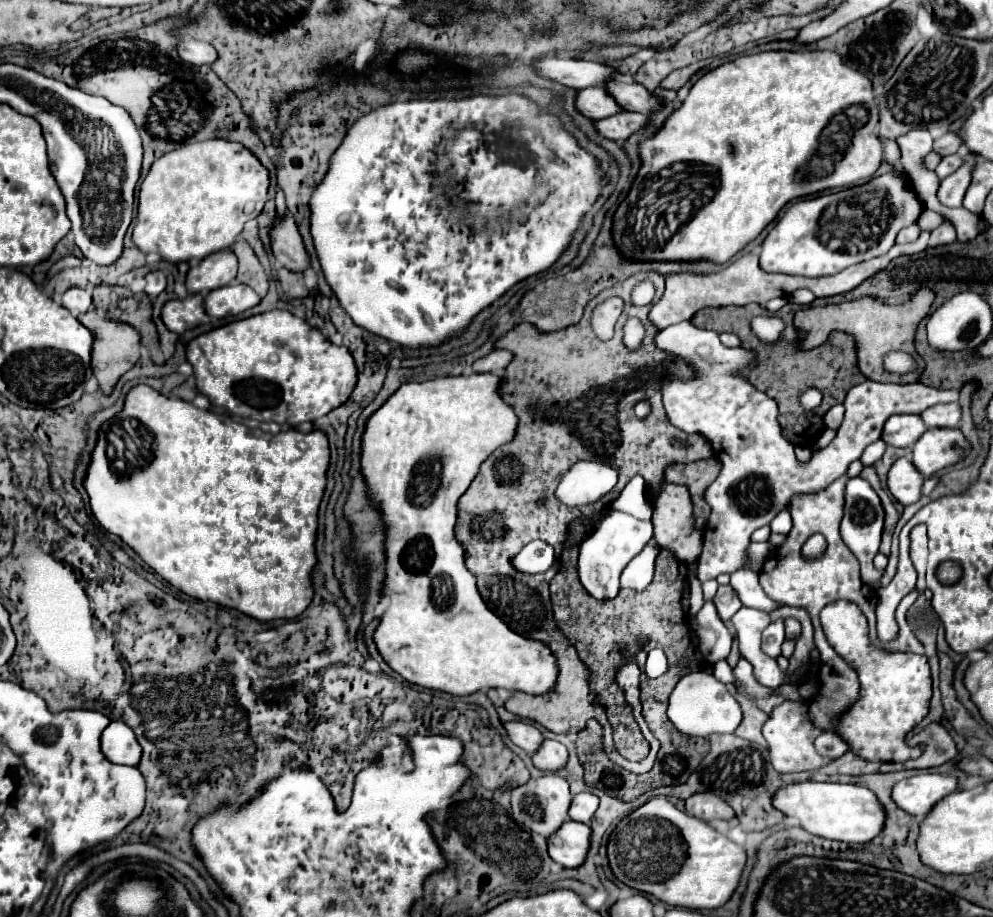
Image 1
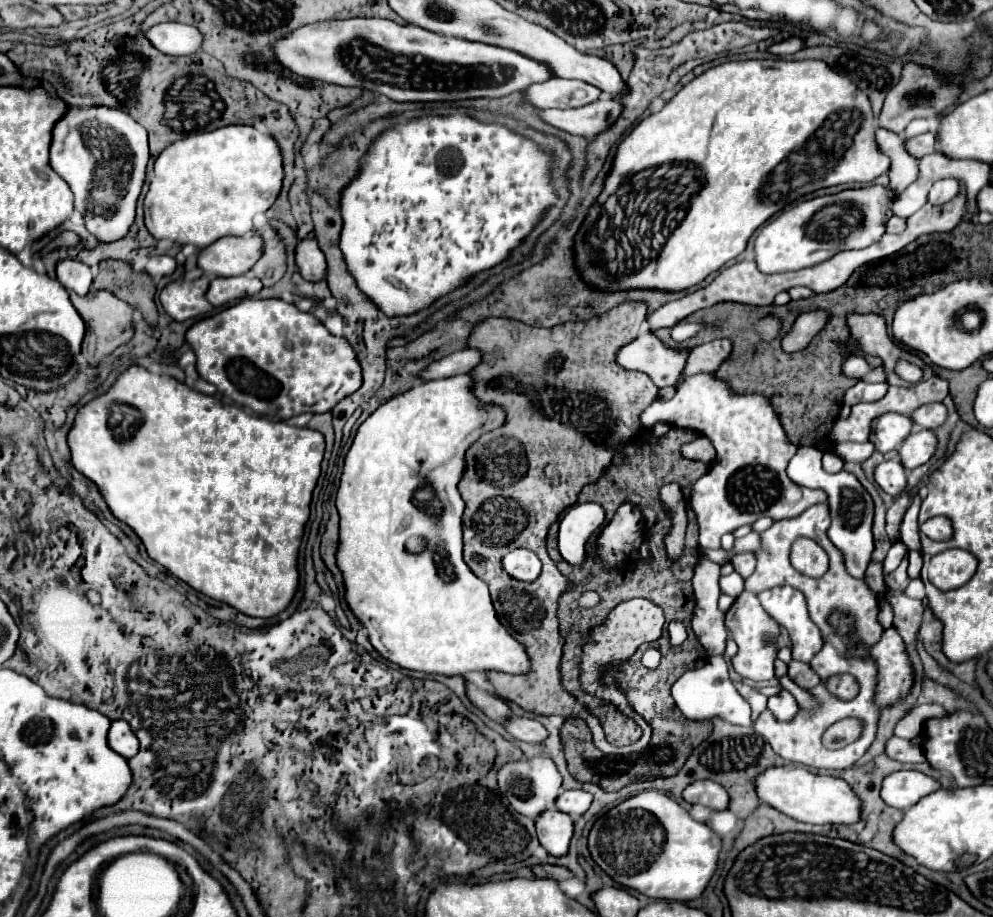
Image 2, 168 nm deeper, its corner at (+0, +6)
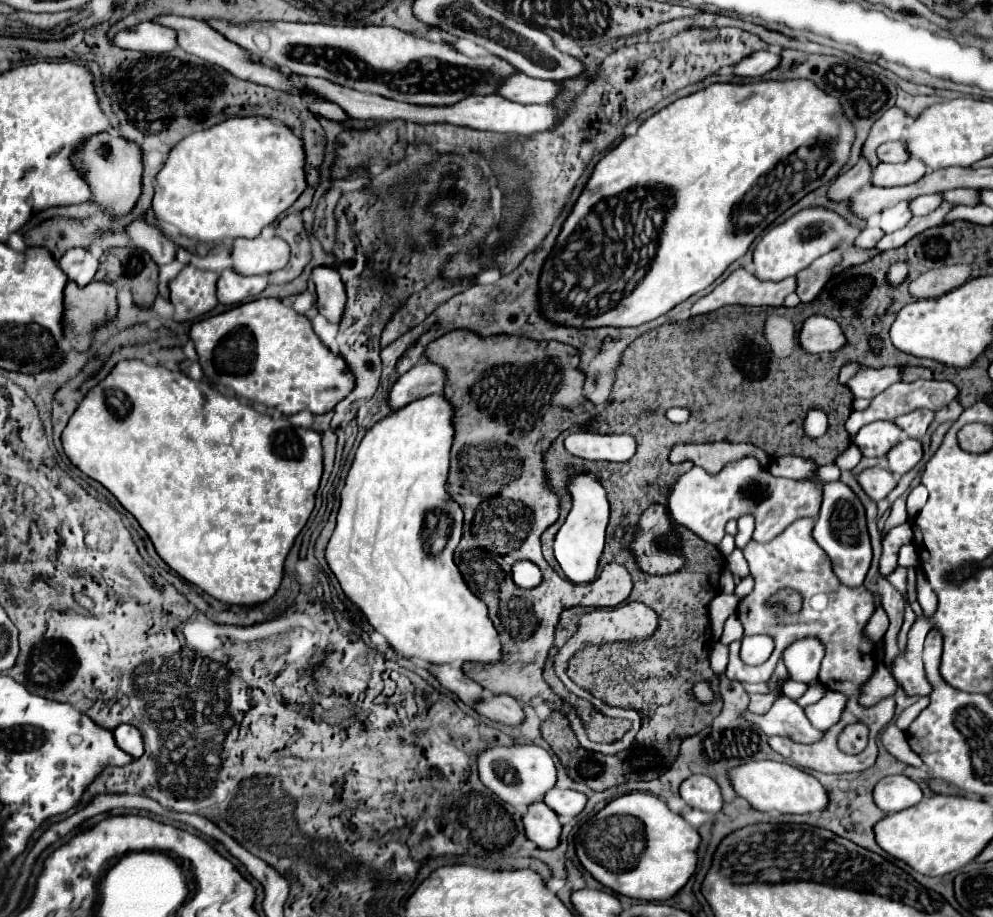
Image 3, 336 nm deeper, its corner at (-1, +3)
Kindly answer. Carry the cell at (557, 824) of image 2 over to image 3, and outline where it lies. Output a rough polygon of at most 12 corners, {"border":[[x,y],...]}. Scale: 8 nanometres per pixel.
{"border":[[545,803],[523,815],[527,837],[541,849],[555,849],[561,823]]}

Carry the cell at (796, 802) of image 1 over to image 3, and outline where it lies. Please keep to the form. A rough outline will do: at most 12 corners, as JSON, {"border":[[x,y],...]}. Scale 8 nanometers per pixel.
{"border":[[787,763],[731,769],[737,795],[759,811],[819,815],[831,801]]}

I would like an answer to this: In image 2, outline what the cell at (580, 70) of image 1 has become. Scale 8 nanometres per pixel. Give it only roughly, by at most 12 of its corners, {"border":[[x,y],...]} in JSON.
{"border":[[386,18],[272,44],[296,74],[396,102],[502,98],[552,74]]}

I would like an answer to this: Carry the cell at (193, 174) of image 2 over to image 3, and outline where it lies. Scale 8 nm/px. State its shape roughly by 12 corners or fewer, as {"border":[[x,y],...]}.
{"border":[[267,117],[185,137],[153,215],[203,241],[255,237],[307,187]]}

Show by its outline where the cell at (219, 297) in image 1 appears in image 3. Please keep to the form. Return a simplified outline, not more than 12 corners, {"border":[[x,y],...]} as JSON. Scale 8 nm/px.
{"border":[[225,269],[217,281],[221,305],[237,305],[267,287],[265,275]]}

